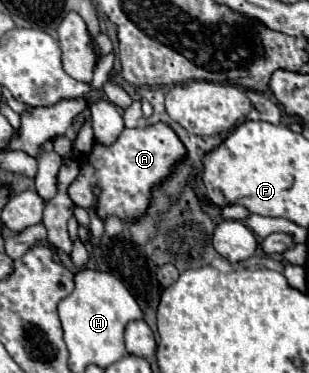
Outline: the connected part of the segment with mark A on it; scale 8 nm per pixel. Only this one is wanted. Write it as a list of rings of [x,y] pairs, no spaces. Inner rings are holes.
[[[155,123],[135,129],[125,127],[113,145],[93,143],[93,149],[79,159],[79,175],[69,185],[67,193],[77,207],[91,209],[93,205],[97,205],[97,213],[101,213],[101,219],[115,215],[125,223],[135,223],[145,215],[153,187],[161,185],[173,173],[175,165],[185,157],[185,145],[167,123]],[[95,185],[101,187],[99,197],[91,191]]]

